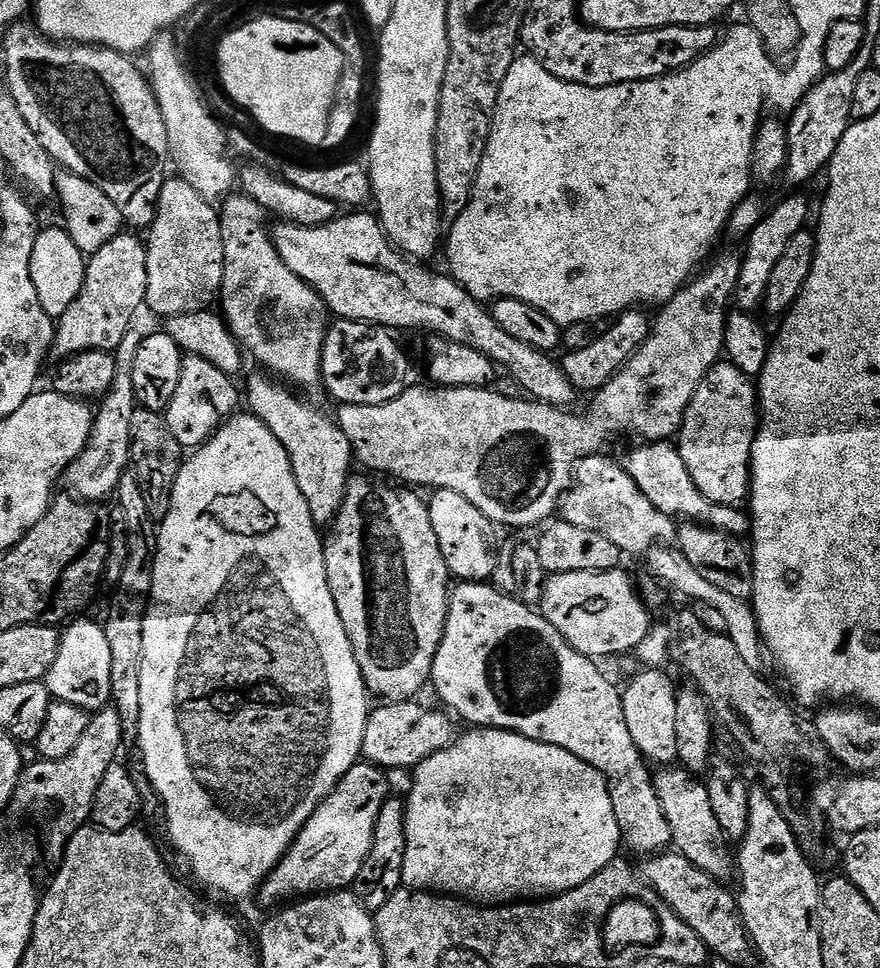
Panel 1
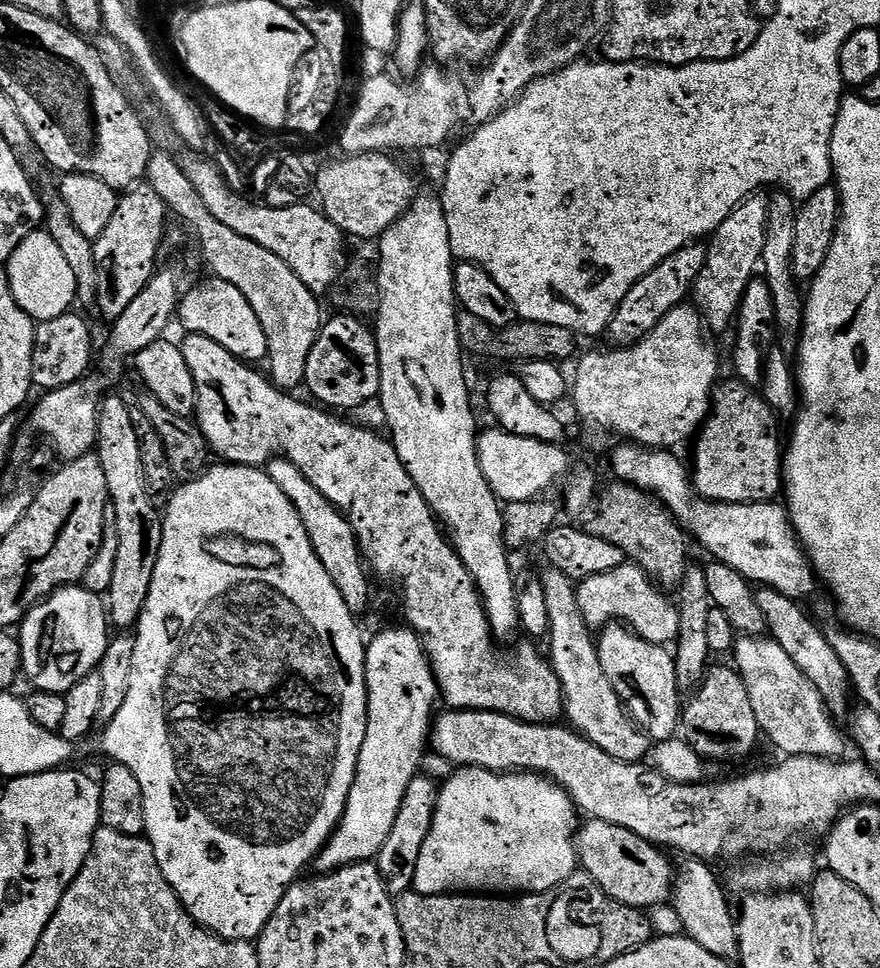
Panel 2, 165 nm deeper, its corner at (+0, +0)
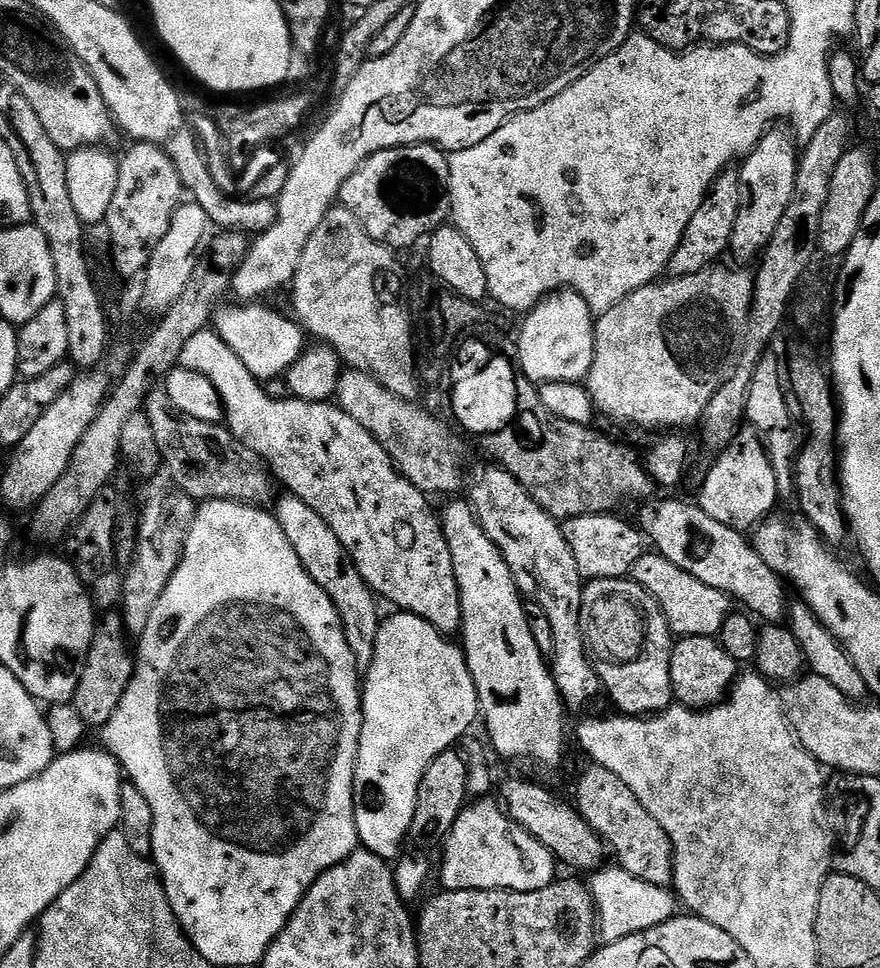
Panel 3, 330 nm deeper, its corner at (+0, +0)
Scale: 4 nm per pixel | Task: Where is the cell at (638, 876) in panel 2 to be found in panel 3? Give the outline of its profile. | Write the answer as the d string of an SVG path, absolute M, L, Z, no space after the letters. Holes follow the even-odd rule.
M508 780L504 785L499 785L499 803L508 818L518 822L518 826L525 828L542 846L546 846L552 851L553 856L561 865L568 868L577 868L580 872L591 874L605 863L606 845L580 813L576 811L571 803L559 800L548 788L539 788L536 784L531 784L528 780ZM604 860L604 861L603 861Z

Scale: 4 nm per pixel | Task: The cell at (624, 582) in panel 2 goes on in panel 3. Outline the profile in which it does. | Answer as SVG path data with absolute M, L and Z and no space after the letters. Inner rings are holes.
M646 554L638 558L638 562L634 562L630 576L656 599L668 627L677 637L719 637L722 622L726 622L728 613L734 608L733 601L727 593L706 586L706 582L698 582L698 578L694 578L692 572L678 570L674 562L659 554Z

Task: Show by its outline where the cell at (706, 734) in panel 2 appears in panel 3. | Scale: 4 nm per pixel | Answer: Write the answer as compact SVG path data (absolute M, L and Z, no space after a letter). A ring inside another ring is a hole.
M681 636L672 645L670 682L677 705L686 708L712 708L727 697L738 675L738 662L726 654L719 639L711 636Z

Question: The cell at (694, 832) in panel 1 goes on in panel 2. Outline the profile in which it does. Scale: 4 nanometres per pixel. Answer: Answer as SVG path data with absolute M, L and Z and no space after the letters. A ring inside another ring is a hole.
M551 566L545 569L540 572L540 581L542 590L546 590L546 610L550 613L546 652L562 686L567 721L570 720L571 727L580 735L594 742L594 746L606 750L610 758L627 764L639 764L653 751L653 741L647 731L629 716L620 695L614 686L610 686L606 670L602 670L593 629L588 627L586 618L582 618L582 610L578 610L577 585L562 574L562 570Z

